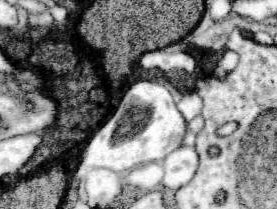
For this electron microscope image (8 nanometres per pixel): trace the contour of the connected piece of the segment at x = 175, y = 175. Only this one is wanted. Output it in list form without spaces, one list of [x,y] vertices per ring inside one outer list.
[[[181,146],[175,152],[171,152],[163,166],[165,166],[165,176],[163,176],[163,186],[169,190],[177,190],[185,186],[197,172],[197,152],[195,148]]]

